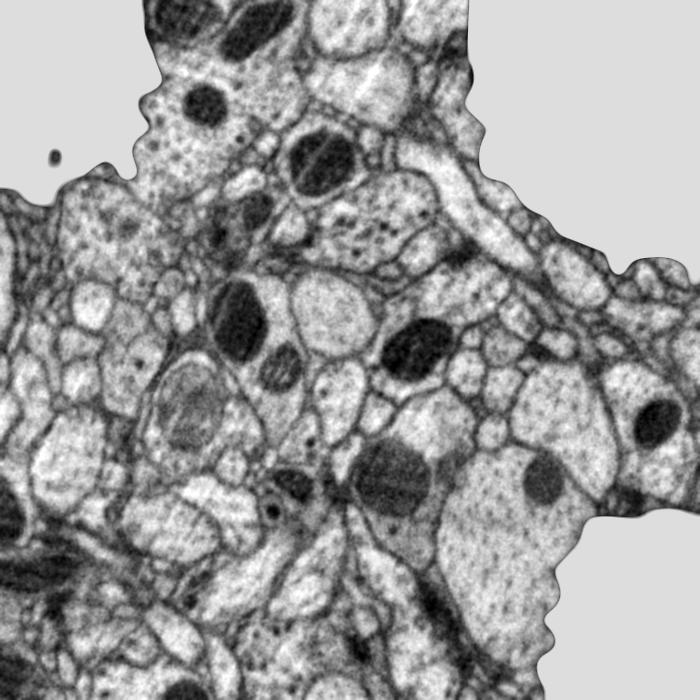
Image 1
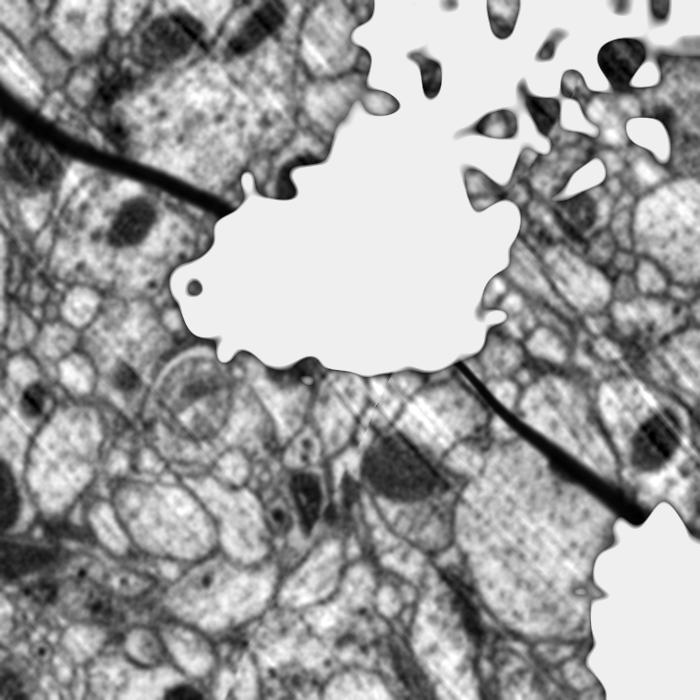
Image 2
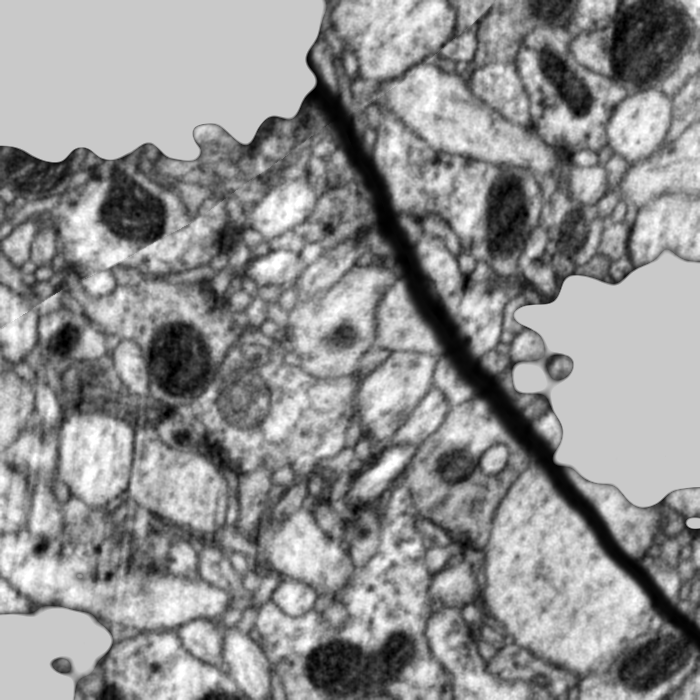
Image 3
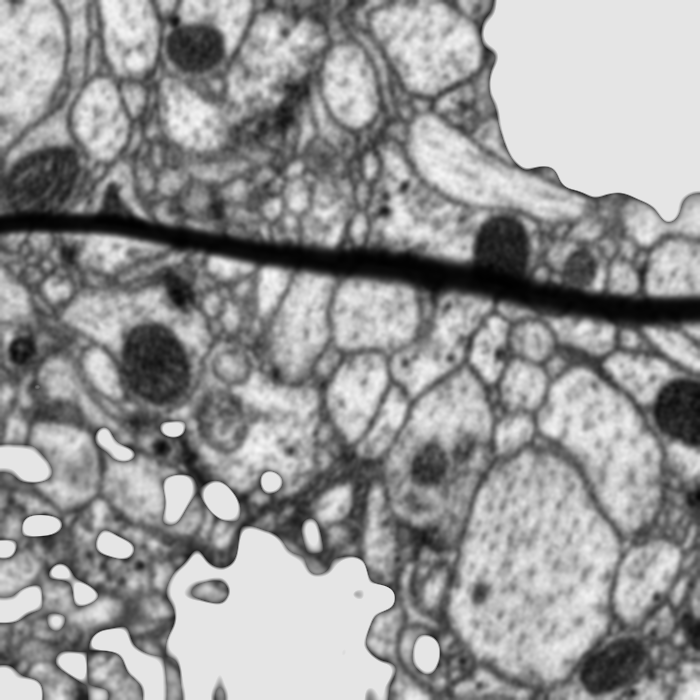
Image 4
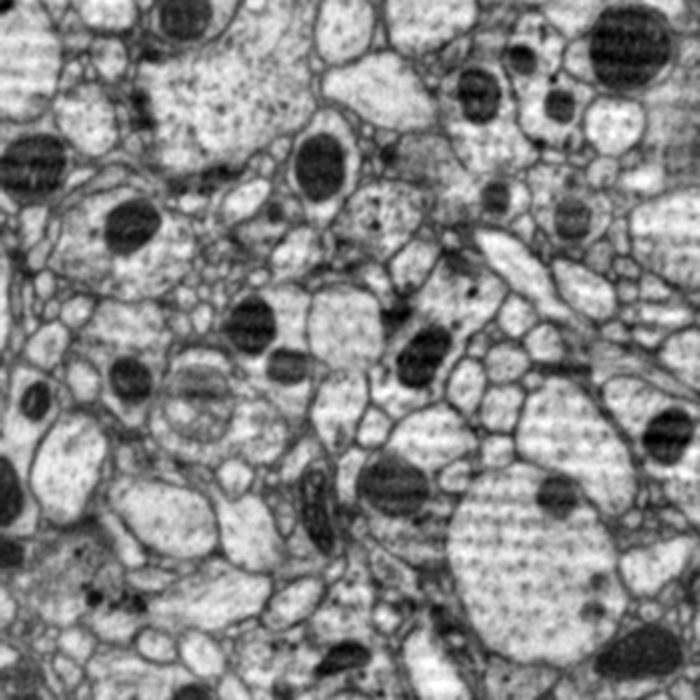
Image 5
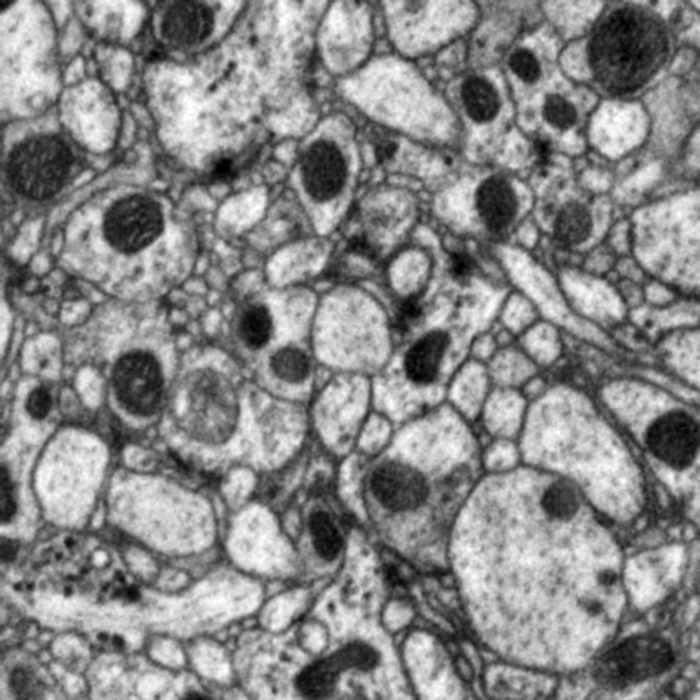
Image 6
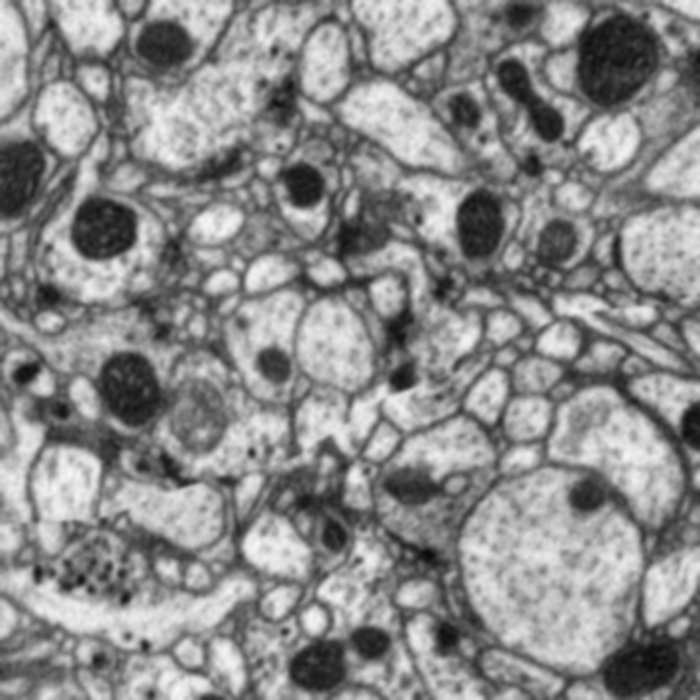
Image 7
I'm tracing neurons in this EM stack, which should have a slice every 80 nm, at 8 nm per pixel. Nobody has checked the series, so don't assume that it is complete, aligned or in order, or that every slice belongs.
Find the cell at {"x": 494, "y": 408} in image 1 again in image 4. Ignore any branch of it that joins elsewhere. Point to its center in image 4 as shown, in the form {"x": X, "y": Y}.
{"x": 524, "y": 387}

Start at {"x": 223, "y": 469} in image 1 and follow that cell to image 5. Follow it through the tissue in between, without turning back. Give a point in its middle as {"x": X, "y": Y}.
{"x": 234, "y": 476}

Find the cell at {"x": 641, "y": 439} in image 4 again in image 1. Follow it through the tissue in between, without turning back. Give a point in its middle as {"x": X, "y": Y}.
{"x": 558, "y": 409}

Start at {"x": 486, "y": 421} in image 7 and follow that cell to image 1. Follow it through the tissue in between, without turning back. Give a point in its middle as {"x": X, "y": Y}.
{"x": 467, "y": 369}

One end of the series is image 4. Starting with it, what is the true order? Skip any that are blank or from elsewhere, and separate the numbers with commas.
4, 3, 7, 6, 5, 2, 1

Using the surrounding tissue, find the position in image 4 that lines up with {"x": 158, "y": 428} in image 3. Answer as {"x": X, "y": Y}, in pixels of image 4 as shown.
{"x": 130, "y": 433}

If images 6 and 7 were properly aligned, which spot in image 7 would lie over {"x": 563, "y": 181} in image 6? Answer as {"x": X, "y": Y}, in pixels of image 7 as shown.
{"x": 546, "y": 195}

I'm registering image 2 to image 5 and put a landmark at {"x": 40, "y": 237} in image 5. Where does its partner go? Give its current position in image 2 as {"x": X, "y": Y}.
{"x": 42, "y": 236}

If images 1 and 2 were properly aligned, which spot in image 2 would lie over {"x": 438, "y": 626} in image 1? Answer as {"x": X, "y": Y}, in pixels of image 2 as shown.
{"x": 455, "y": 602}

